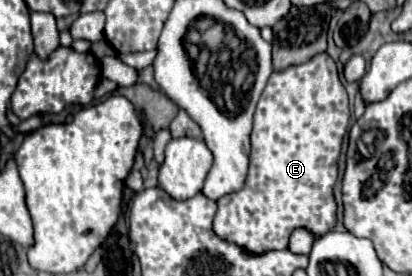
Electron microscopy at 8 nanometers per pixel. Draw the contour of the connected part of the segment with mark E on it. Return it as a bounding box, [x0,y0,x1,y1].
[212,53,348,255]

